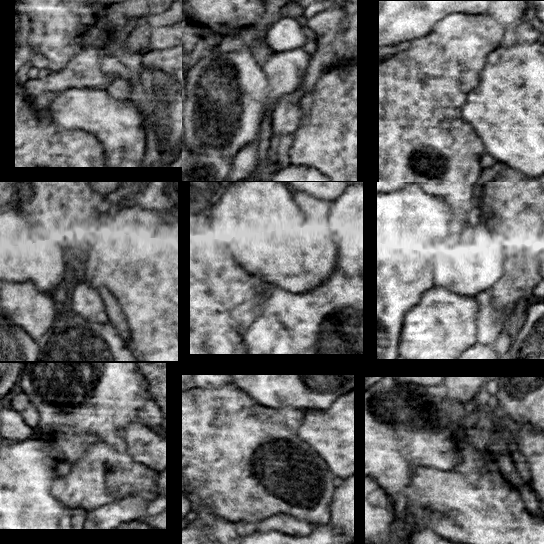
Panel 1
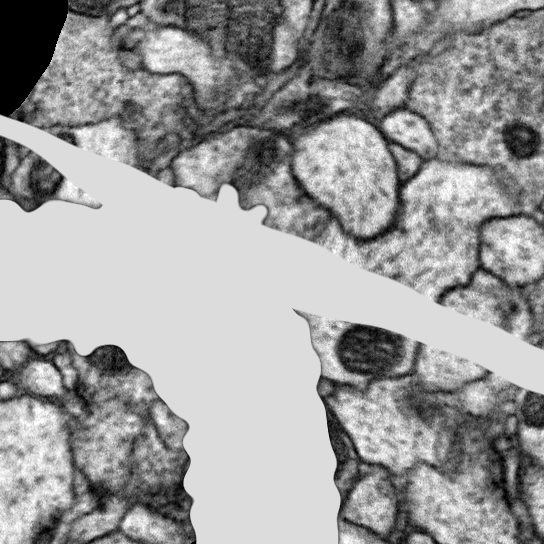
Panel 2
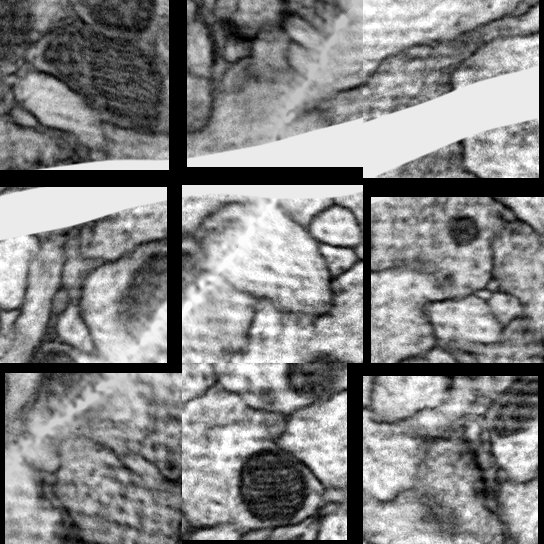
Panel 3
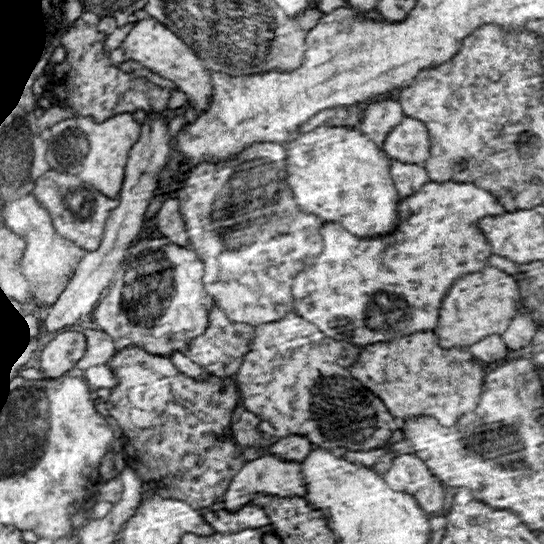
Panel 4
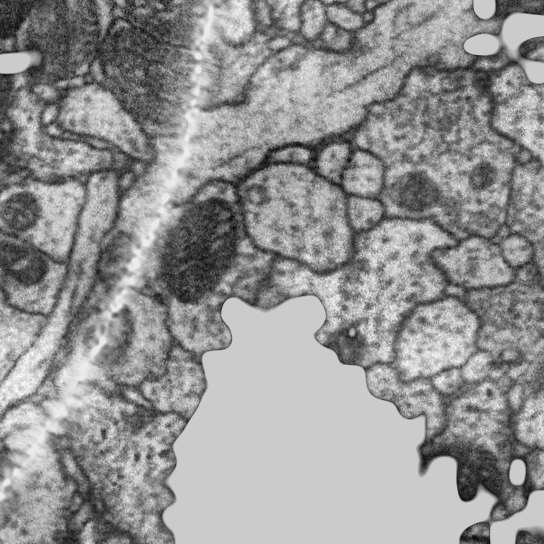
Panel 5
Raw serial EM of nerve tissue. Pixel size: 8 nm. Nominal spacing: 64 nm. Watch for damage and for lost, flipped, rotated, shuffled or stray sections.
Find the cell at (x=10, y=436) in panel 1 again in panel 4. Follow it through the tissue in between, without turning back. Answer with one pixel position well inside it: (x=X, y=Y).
(x=58, y=358)

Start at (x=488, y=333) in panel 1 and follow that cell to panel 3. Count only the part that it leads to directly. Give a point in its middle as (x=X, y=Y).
(x=462, y=392)

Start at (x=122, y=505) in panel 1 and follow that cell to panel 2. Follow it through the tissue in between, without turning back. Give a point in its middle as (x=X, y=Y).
(x=105, y=521)

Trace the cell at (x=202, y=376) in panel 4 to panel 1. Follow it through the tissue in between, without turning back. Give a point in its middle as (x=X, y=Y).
(x=157, y=453)

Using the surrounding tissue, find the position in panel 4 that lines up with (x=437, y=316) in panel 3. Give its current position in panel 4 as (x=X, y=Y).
(x=497, y=231)

